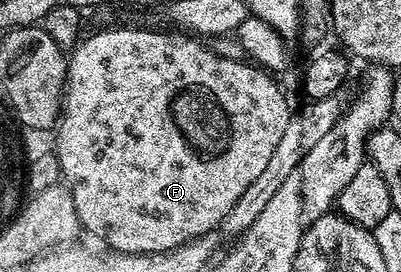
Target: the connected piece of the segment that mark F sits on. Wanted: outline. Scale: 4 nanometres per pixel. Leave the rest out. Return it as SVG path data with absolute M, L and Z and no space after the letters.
M121 27L117 31L99 31L87 40L84 38L70 52L67 60L65 94L57 120L57 130L54 132L56 135L53 154L59 160L62 182L69 188L73 205L76 206L80 228L104 239L107 242L104 244L113 251L168 251L183 243L189 243L196 237L214 232L225 213L233 209L237 197L241 197L241 193L245 193L245 189L249 189L249 185L257 181L257 177L261 177L261 169L269 165L269 157L273 157L273 149L277 149L277 141L281 141L281 133L285 133L285 125L293 114L292 108L287 108L282 91L271 81L270 74L258 66L249 67L239 59L219 56L210 46L202 47L198 38L186 39L183 36L186 34L177 34L181 35L166 35L163 31L133 31L129 27Z

